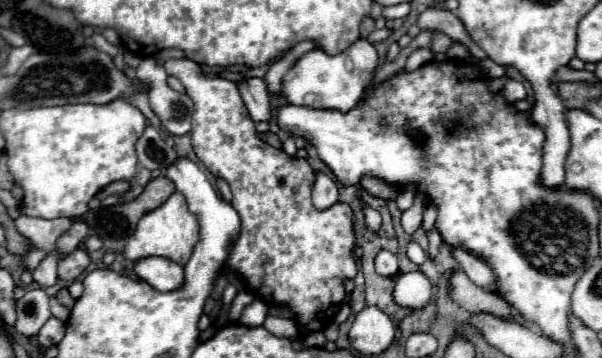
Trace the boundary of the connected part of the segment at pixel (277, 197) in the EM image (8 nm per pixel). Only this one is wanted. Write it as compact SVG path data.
M168 59L162 63L162 67L168 75L174 75L182 81L188 97L194 101L190 133L194 151L198 159L208 167L208 171L212 171L212 175L228 181L232 189L232 207L242 219L240 237L236 239L226 265L240 273L242 281L246 283L246 291L268 303L288 305L296 313L300 333L320 331L328 327L342 305L340 301L344 299L344 279L354 279L356 275L356 263L352 257L352 209L344 203L336 203L324 213L314 209L310 191L316 173L306 159L290 157L282 149L274 149L256 137L254 123L248 115L246 105L240 99L236 83L224 77L208 77L202 67L192 59Z

